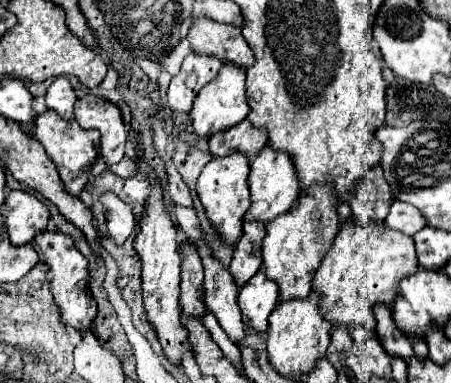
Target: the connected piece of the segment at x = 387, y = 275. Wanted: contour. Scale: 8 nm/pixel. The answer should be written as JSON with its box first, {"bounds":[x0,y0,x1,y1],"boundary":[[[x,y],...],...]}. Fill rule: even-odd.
{"bounds":[313,221,419,331],"boundary":[[[355,221],[341,225],[333,247],[323,259],[313,279],[313,289],[319,295],[319,309],[325,321],[333,327],[343,325],[345,329],[361,325],[375,331],[375,305],[391,305],[397,299],[397,283],[415,275],[419,263],[415,257],[415,243],[411,237],[391,231],[387,227],[361,227]]]}

